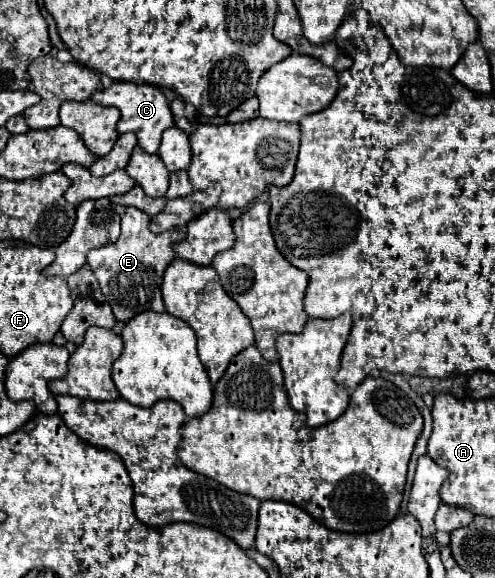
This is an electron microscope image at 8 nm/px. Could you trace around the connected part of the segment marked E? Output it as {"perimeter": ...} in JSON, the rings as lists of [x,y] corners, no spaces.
{"perimeter":[[[113,205],[113,209],[121,215],[121,237],[117,243],[109,243],[101,249],[93,249],[87,255],[87,265],[95,273],[101,293],[113,307],[113,315],[117,321],[127,323],[131,317],[143,311],[165,311],[161,299],[161,281],[163,271],[175,259],[171,231],[155,235],[149,231],[149,215],[137,207]]]}

